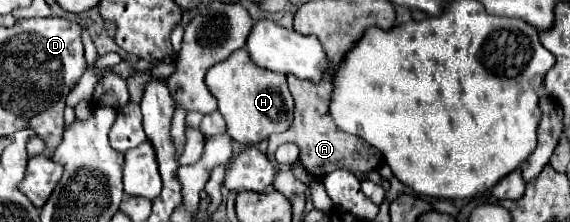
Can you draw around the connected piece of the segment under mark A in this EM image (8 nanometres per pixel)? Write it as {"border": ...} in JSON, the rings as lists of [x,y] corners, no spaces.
{"border":[[[287,75],[289,91],[295,99],[295,117],[285,133],[273,133],[269,135],[269,147],[267,147],[267,157],[275,153],[275,149],[283,143],[295,143],[301,149],[301,163],[307,173],[311,175],[325,175],[335,169],[347,169],[355,173],[359,179],[365,179],[365,175],[373,169],[379,167],[381,163],[381,153],[365,143],[363,139],[357,139],[357,135],[349,135],[333,123],[329,115],[329,95],[331,95],[331,83],[329,79],[323,79],[321,83],[311,83],[311,81],[301,81],[295,75]]]}

